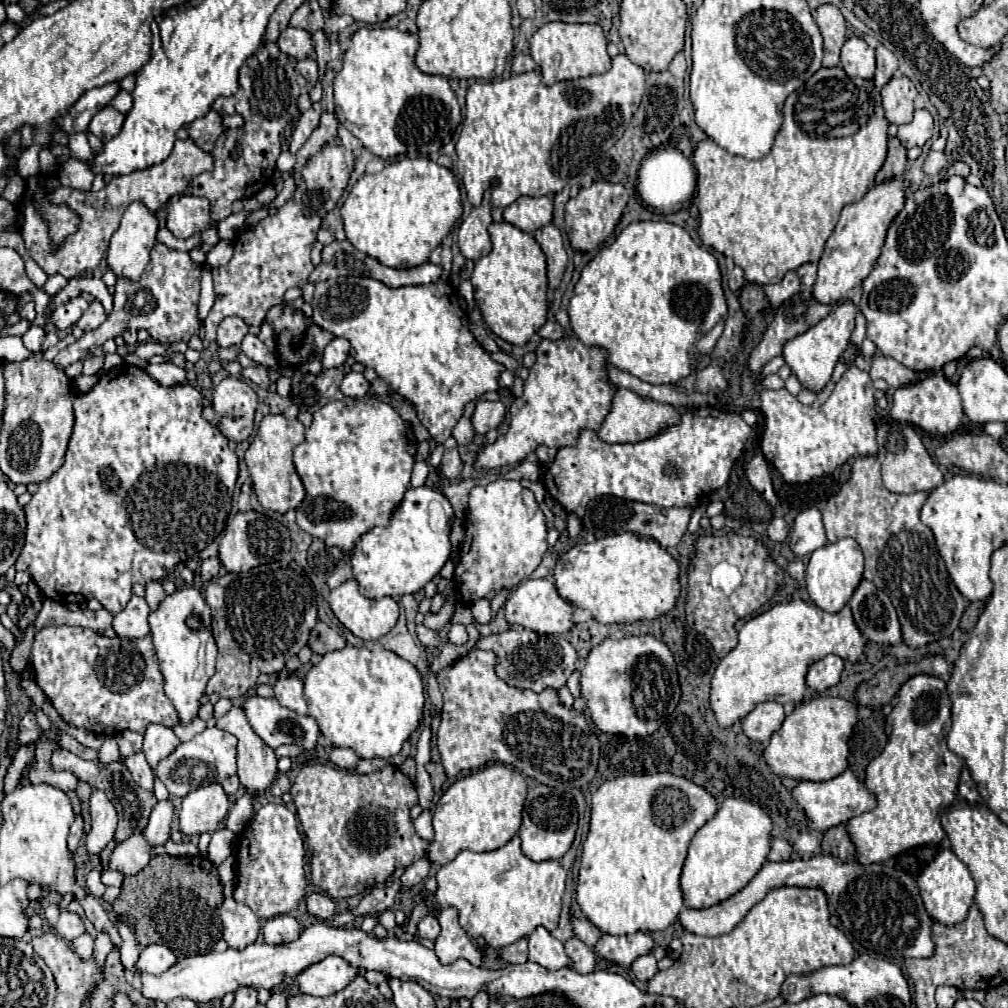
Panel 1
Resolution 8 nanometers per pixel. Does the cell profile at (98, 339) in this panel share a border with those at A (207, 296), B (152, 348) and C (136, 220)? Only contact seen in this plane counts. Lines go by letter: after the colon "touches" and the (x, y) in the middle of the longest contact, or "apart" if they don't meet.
A: touches (199, 293)
B: touches (157, 342)
C: touches (144, 269)

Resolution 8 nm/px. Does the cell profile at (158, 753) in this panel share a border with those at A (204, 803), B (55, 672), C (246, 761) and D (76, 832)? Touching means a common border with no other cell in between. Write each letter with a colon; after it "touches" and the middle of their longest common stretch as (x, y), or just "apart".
A: apart
B: touches (159, 723)
C: apart
D: apart

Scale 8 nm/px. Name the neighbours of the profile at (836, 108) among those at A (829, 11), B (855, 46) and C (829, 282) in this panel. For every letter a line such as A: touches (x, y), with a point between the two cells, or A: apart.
A: touches (829, 67)
B: touches (853, 77)
C: touches (838, 221)

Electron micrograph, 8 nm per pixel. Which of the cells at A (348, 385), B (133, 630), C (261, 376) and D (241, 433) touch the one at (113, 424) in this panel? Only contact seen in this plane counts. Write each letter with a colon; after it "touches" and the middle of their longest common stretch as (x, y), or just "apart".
A: apart
B: touches (125, 606)
C: apart
D: touches (220, 431)

